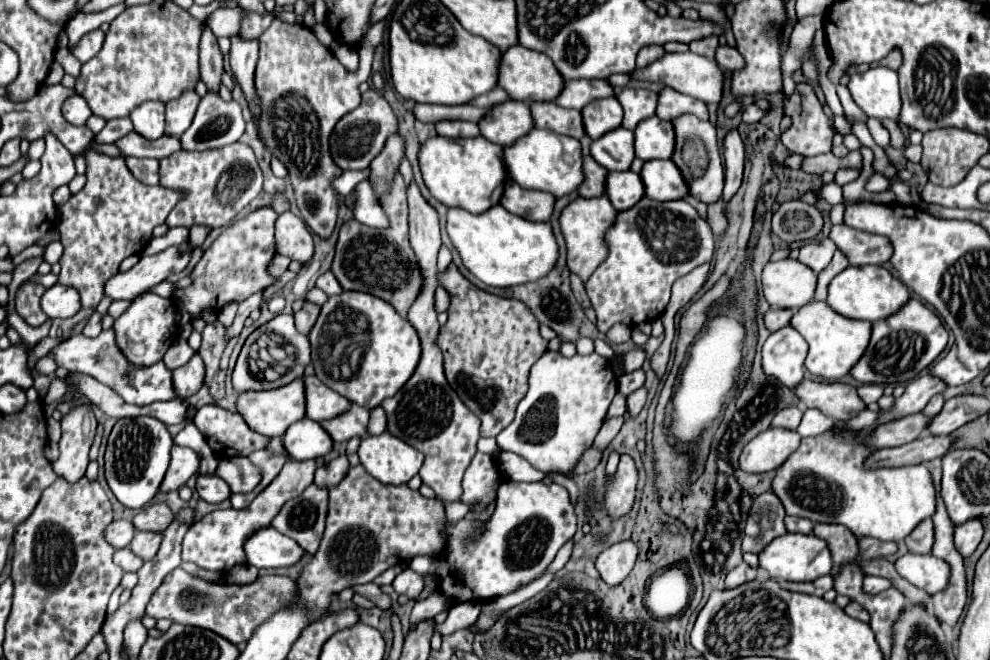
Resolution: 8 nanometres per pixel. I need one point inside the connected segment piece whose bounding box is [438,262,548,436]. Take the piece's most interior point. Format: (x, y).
(489, 343)

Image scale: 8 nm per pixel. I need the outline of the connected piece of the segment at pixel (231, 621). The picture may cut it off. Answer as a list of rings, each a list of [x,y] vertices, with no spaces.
[[[176,568],[166,576],[162,586],[150,598],[146,614],[152,618],[168,618],[178,624],[190,624],[206,628],[226,636],[232,644],[250,640],[252,632],[268,622],[278,610],[294,602],[298,596],[298,584],[288,576],[260,576],[256,582],[246,586],[228,586],[228,584],[210,584],[200,578],[190,576],[182,568]]]

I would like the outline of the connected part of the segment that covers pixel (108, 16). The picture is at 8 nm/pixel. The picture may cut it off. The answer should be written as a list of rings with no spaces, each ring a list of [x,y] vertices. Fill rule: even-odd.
[[[116,4],[110,6],[106,12],[96,12],[96,14],[86,14],[86,12],[78,12],[70,24],[66,26],[66,34],[70,38],[70,48],[76,44],[76,40],[80,40],[86,32],[100,28],[104,22],[112,22],[120,12],[124,12],[124,4]]]

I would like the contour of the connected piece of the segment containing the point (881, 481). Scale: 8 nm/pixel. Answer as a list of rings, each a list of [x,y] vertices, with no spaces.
[[[868,426],[866,430],[858,432],[856,440],[858,444],[844,442],[840,436],[832,438],[832,434],[822,434],[816,438],[802,438],[800,448],[778,468],[776,478],[772,482],[774,494],[782,500],[786,514],[808,518],[812,522],[836,522],[848,526],[856,536],[872,536],[878,540],[892,540],[900,542],[904,540],[922,520],[932,518],[936,512],[936,488],[932,474],[926,464],[920,466],[902,466],[902,468],[878,468],[878,470],[866,470],[864,458],[872,452],[872,448],[862,446],[866,436],[874,430],[874,426]]]

